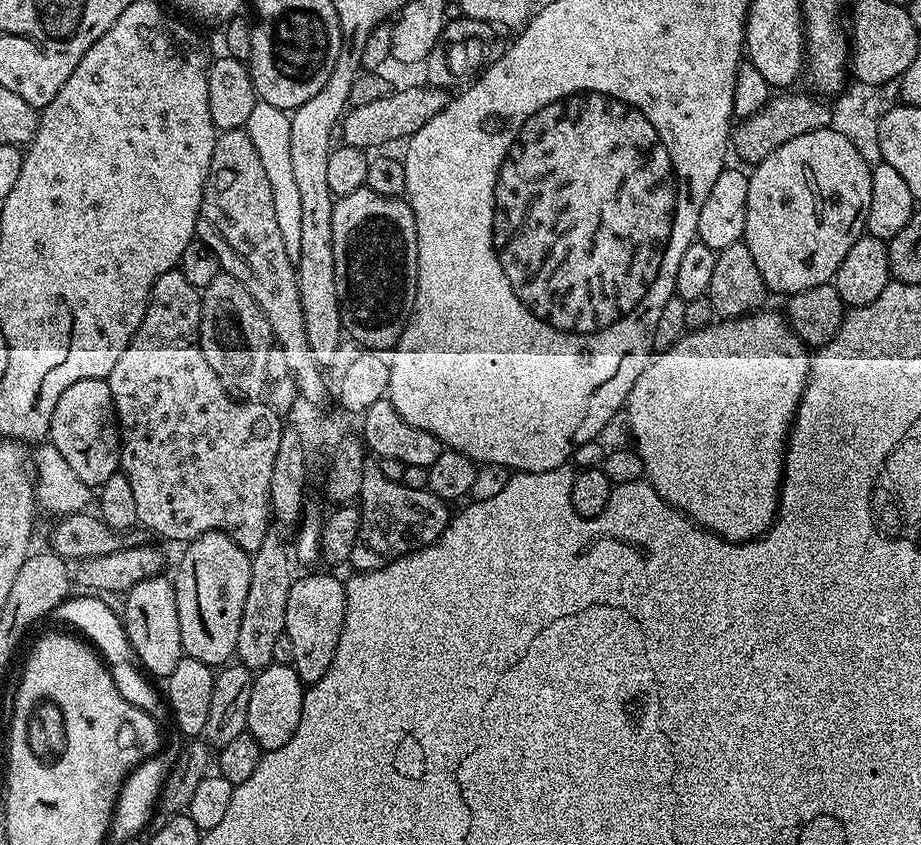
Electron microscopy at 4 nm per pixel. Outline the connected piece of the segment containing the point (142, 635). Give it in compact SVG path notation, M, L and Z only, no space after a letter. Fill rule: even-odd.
M167 575L151 576L138 582L123 597L122 619L139 667L153 677L166 678L184 656L182 634L178 630L176 586Z

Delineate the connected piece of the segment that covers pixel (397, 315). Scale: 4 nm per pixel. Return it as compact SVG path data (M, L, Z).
M367 186L354 190L354 194L339 197L332 206L332 245L336 294L345 333L349 337L352 335L364 350L395 348L408 325L416 301L418 238L412 205L404 198L374 194Z

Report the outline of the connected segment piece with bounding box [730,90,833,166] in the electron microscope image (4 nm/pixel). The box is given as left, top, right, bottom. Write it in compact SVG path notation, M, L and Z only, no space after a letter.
M788 90L783 94L773 95L766 102L766 106L758 110L758 114L750 114L750 118L740 120L735 125L730 144L735 155L737 152L745 160L743 161L745 165L758 165L767 156L774 154L778 146L786 146L786 142L791 142L793 138L798 138L801 134L810 134L814 130L822 130L831 125L833 105L824 101L827 99L816 94L807 96L804 92L796 91Z

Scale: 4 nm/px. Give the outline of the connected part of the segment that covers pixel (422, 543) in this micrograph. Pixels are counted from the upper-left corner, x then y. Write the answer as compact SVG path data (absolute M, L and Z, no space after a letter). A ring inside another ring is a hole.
M365 463L358 501L360 525L350 561L356 572L373 572L420 548L429 548L446 530L449 505L427 487L411 488L409 484L390 481L382 474L379 463Z

